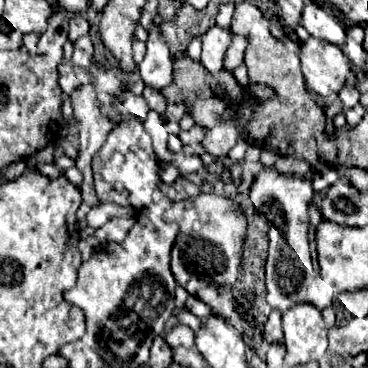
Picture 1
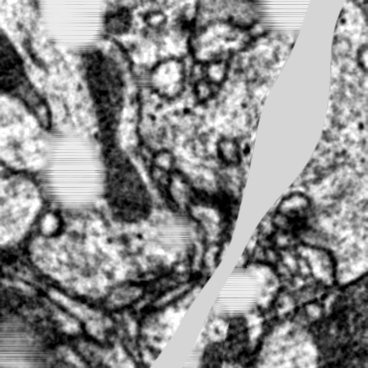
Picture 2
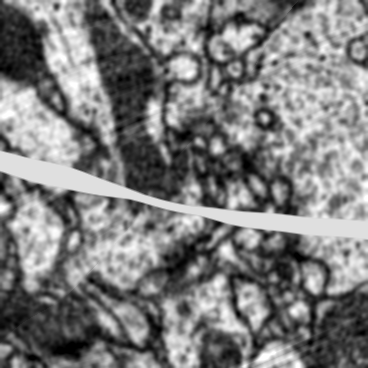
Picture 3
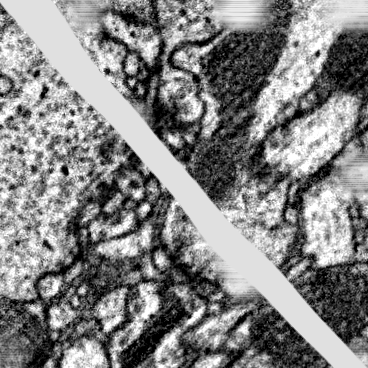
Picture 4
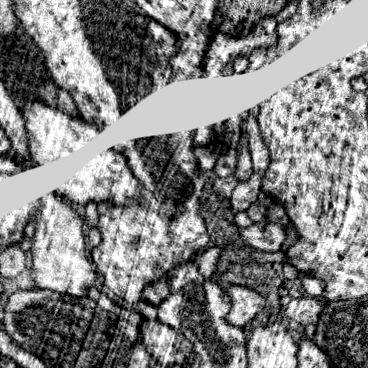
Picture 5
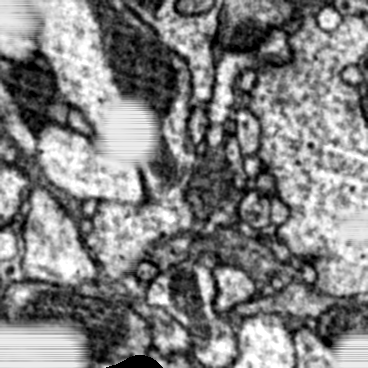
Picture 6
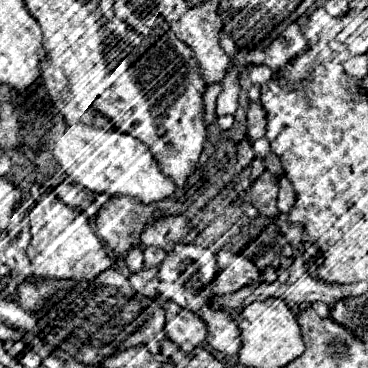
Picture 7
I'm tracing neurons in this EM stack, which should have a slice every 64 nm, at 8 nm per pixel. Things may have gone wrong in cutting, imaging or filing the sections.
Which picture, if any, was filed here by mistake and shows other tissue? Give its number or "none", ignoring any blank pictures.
1

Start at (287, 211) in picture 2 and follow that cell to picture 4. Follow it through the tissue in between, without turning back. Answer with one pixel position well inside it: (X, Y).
(93, 209)

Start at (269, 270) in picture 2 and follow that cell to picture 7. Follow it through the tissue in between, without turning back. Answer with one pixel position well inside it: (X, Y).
(236, 271)

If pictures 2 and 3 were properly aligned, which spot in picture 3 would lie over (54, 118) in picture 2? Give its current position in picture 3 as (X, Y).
(64, 103)

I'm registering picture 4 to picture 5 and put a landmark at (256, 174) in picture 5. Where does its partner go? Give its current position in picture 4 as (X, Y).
(116, 159)

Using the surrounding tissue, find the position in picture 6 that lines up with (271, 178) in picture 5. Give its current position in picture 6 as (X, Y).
(257, 154)

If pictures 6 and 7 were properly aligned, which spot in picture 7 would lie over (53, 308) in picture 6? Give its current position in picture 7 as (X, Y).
(60, 296)

